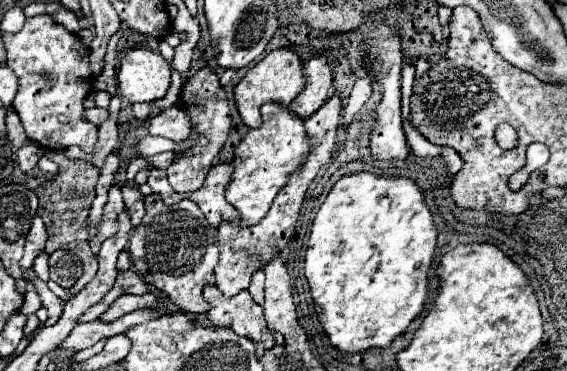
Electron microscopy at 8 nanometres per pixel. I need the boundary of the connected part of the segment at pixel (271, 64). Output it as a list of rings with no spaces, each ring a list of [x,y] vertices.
[[[275,49],[267,53],[255,67],[247,71],[247,75],[237,83],[235,87],[235,103],[243,117],[243,123],[247,127],[259,127],[261,125],[261,113],[259,107],[267,101],[281,101],[289,105],[293,97],[303,89],[305,85],[305,73],[303,73],[303,61],[297,53],[291,49]]]

